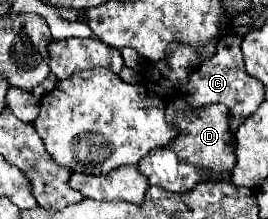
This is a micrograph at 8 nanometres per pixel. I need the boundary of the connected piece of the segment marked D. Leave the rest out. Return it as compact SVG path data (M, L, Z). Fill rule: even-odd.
M184 98L167 102L167 120L179 130L179 136L165 148L151 150L141 162L139 172L147 176L151 186L161 186L171 192L189 192L193 186L207 181L211 173L229 175L235 166L235 136L229 126L231 114L223 104L191 108Z

